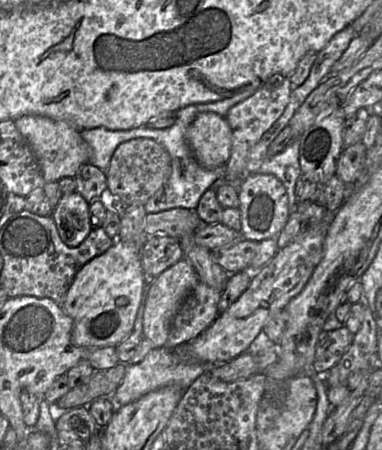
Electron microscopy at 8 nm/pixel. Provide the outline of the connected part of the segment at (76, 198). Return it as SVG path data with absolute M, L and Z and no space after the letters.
M78 192L63 194L51 217L61 240L69 247L77 247L93 228L89 203Z

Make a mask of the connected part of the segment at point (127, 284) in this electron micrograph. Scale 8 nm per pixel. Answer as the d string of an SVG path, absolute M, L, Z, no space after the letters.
M115 239L107 251L79 269L62 304L73 320L72 341L76 346L116 347L132 333L146 285L141 252L142 247L135 243Z

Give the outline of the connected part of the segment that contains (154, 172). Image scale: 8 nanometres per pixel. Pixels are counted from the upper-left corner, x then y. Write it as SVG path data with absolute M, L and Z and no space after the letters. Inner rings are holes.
M136 138L123 142L115 149L107 170L107 188L112 196L120 198L127 205L145 204L167 181L171 174L171 158L163 145L148 138Z

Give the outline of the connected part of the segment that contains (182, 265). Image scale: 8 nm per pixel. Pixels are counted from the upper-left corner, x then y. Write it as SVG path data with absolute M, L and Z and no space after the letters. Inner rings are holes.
M182 258L163 271L149 286L143 313L143 337L148 339L154 348L166 345L172 320L186 295L199 282L198 275L192 264Z

